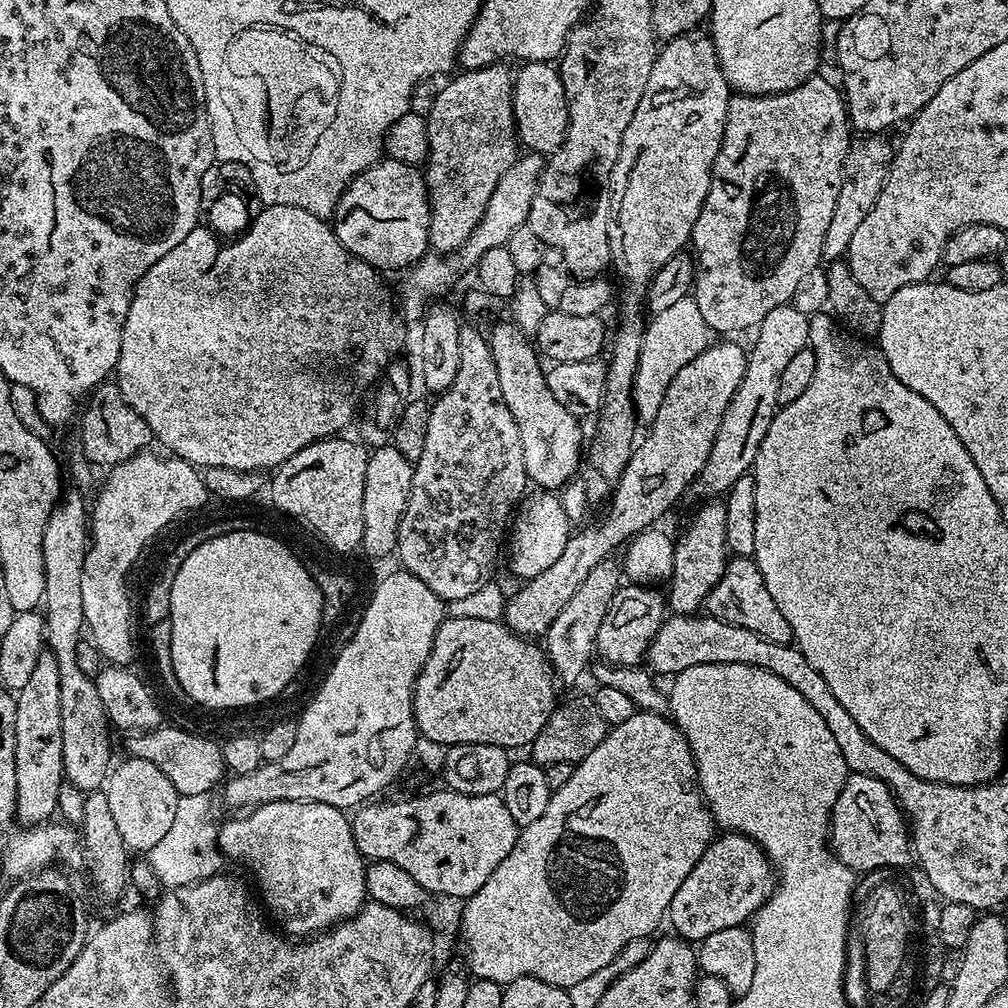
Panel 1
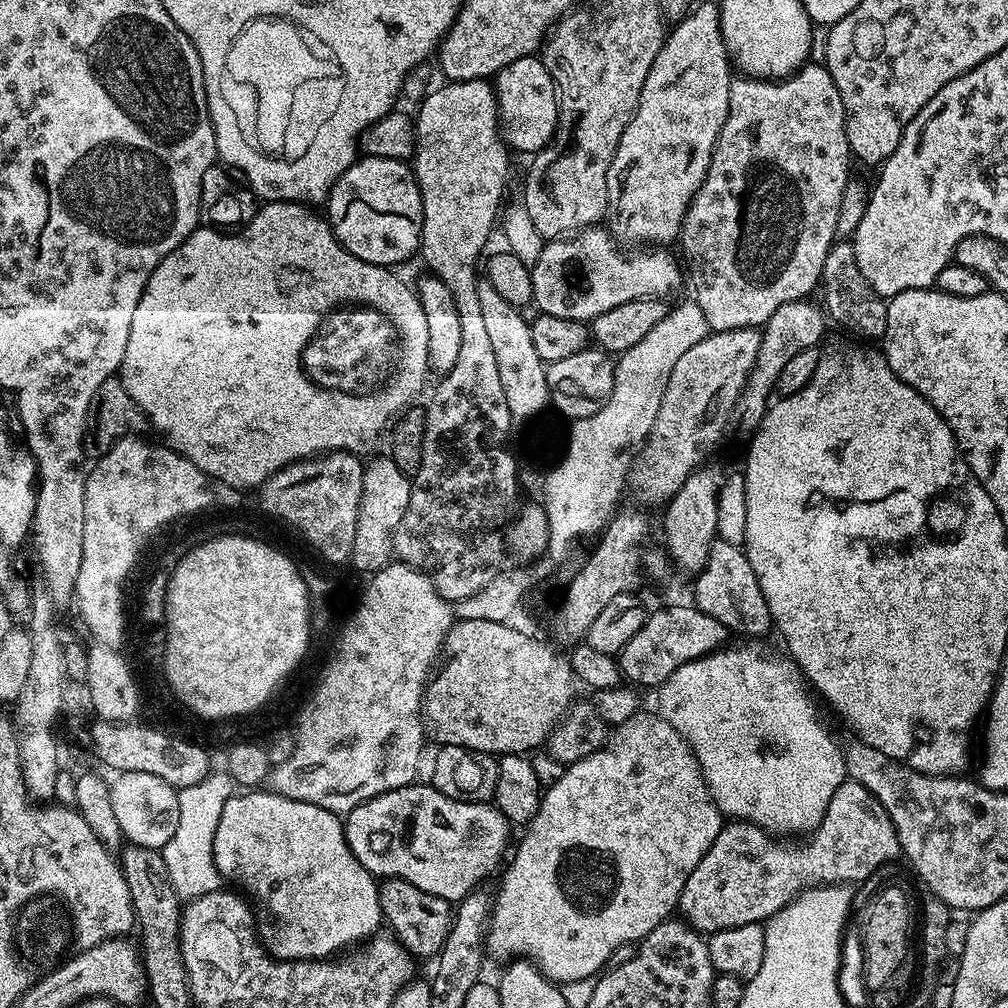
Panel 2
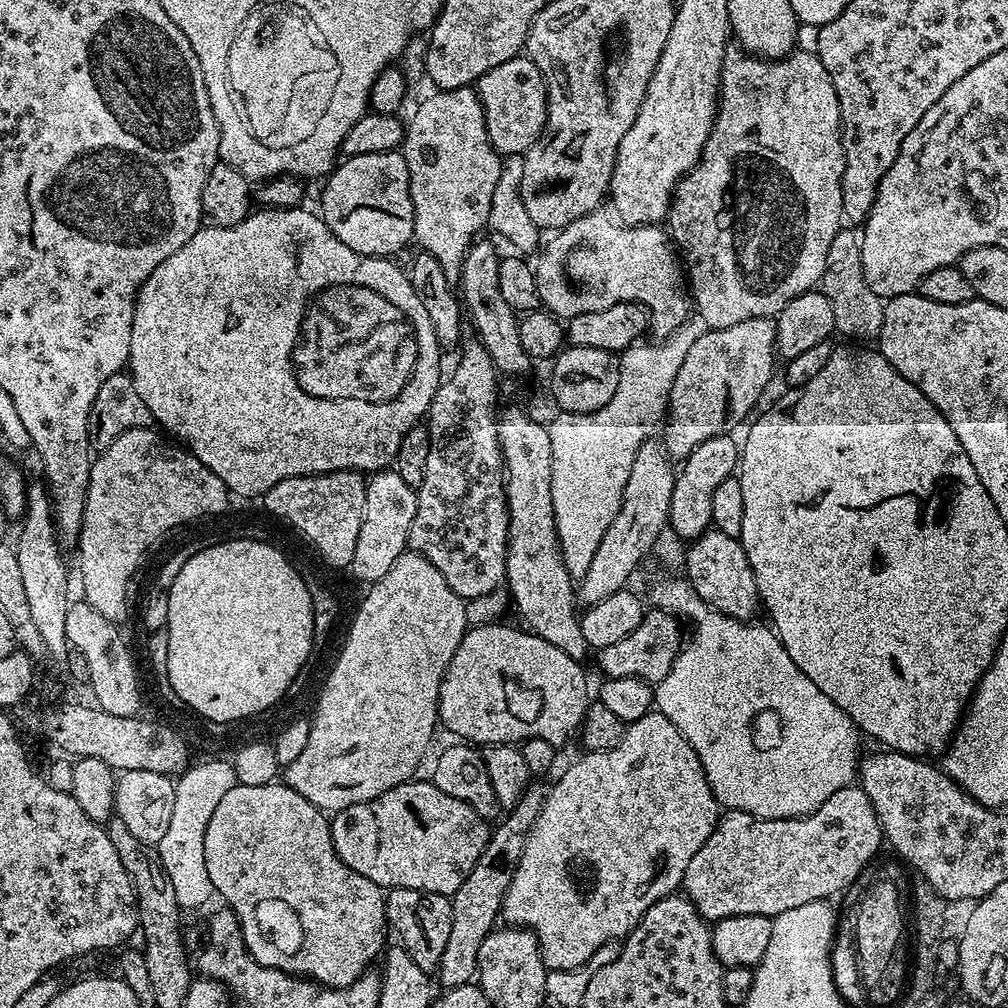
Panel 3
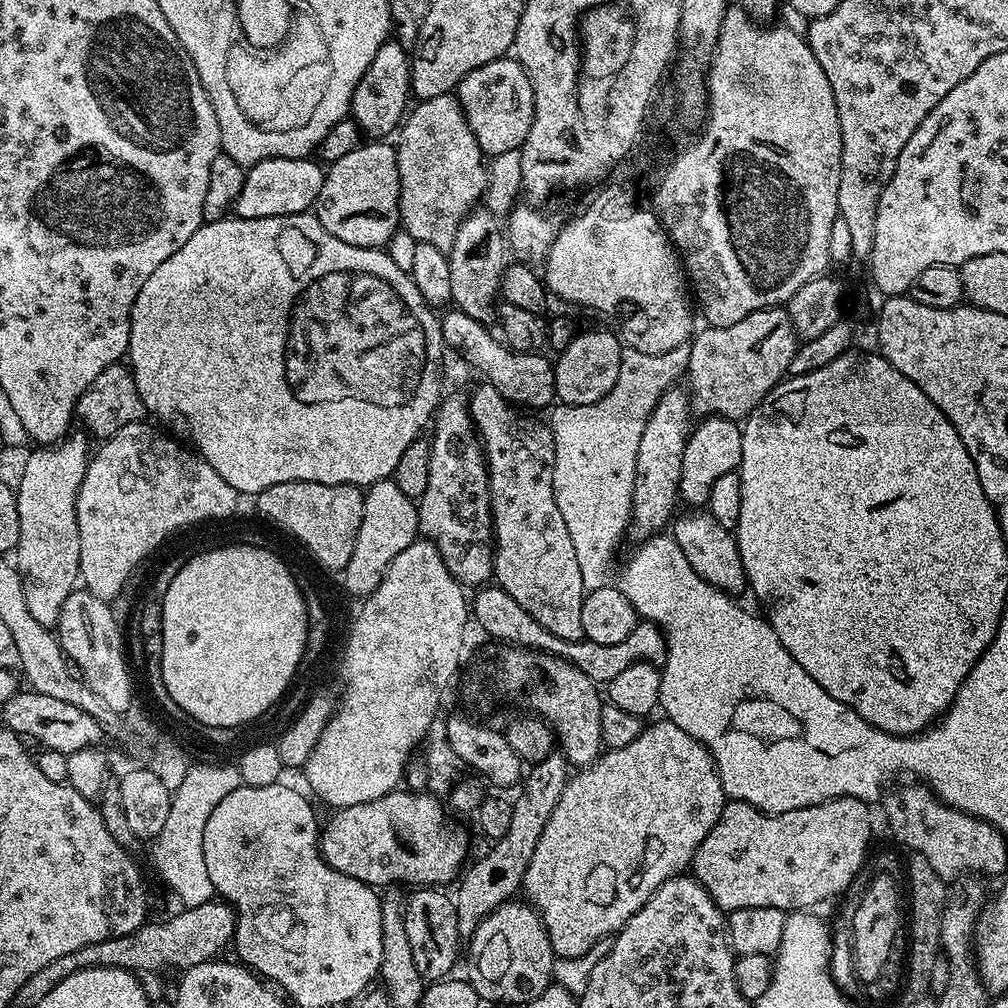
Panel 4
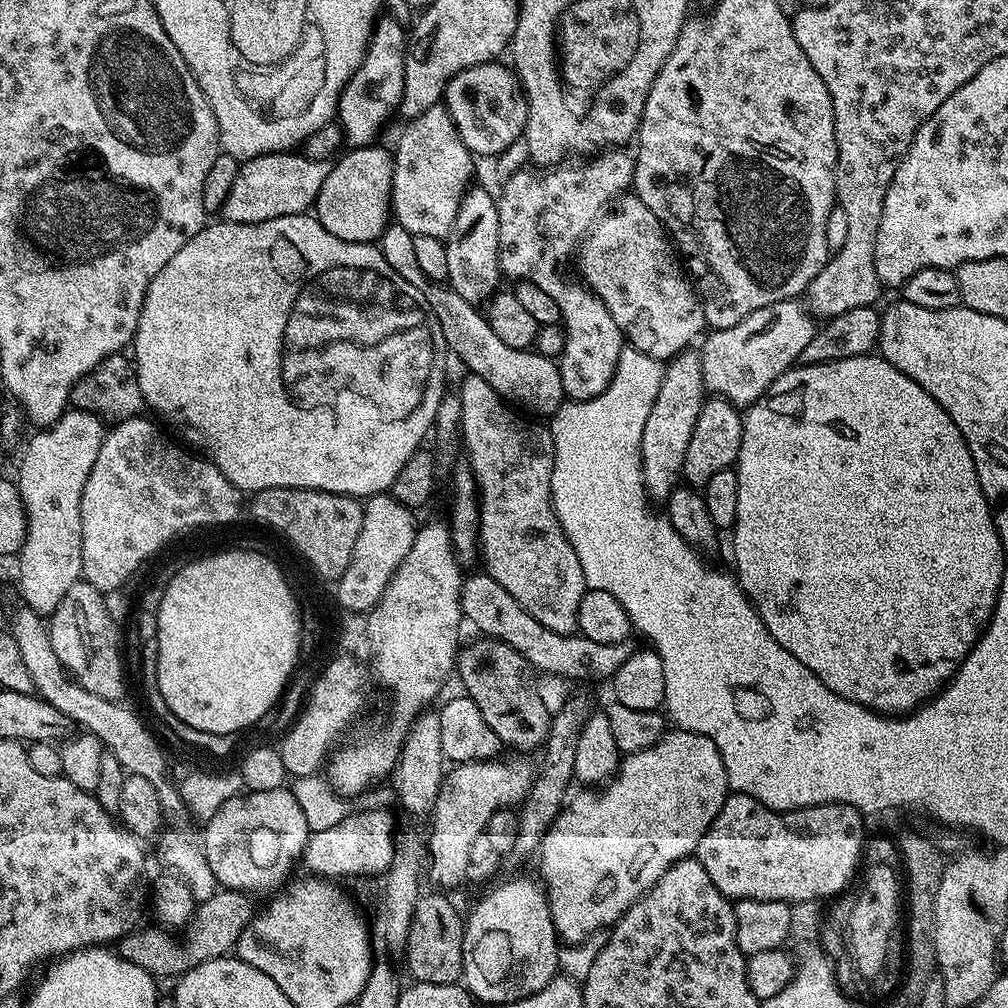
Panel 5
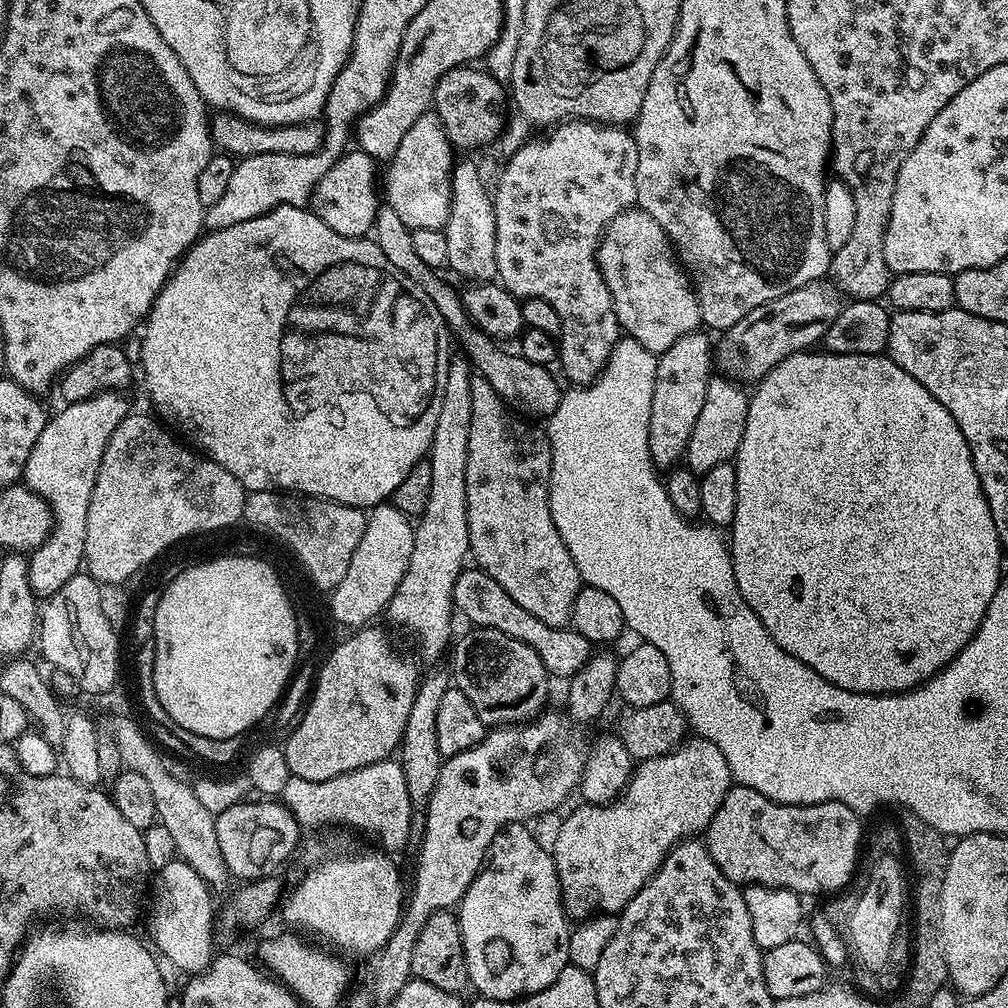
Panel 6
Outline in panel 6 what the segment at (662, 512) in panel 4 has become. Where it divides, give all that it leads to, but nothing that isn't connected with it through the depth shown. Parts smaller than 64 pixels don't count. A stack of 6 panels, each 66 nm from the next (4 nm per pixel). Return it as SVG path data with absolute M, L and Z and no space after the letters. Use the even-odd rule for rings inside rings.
M697 330L678 338L670 350L659 353L656 362L656 385L650 410L650 458L657 469L668 470L681 463L687 453L690 434L702 402L706 402L706 386L714 375L714 344Z

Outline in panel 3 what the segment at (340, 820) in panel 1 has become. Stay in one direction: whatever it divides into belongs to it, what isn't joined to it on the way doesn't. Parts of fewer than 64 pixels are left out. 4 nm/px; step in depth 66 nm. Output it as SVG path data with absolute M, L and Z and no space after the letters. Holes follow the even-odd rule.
M273 782L262 786L246 786L237 784L234 790L229 790L222 799L218 801L218 806L214 806L214 815L206 826L206 838L204 839L204 853L206 854L206 874L210 874L212 891L217 897L224 899L223 903L231 908L238 918L244 945L249 954L256 959L259 964L274 970L289 972L292 976L299 976L315 980L318 984L323 984L325 988L348 988L358 977L372 966L371 962L381 955L384 944L384 934L387 920L385 918L385 893L370 879L365 878L357 871L350 870L344 864L334 850L334 842L331 840L330 820L325 813L313 806L302 794L288 787L283 782Z

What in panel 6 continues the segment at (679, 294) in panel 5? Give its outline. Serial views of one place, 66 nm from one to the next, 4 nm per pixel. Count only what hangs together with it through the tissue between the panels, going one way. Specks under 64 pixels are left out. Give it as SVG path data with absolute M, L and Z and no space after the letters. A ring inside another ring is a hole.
M638 206L629 208L608 225L600 241L598 259L621 329L635 338L648 352L659 354L670 350L670 346L674 346L678 338L701 327L696 290L673 249L672 241L668 239L662 226L658 226L658 222L654 222L654 218L650 218L650 214L646 214Z

